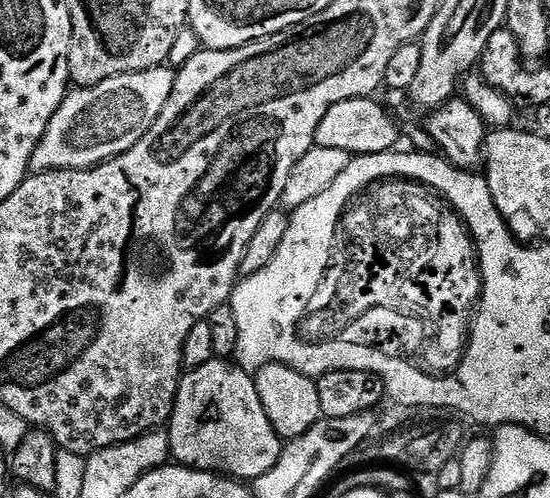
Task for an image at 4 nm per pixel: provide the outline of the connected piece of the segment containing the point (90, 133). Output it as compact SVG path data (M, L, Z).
M159 67L116 75L99 85L67 92L32 155L31 170L43 173L53 169L91 169L136 147L152 123L160 119L160 111L164 111L164 103L172 95L174 75L173 68Z

